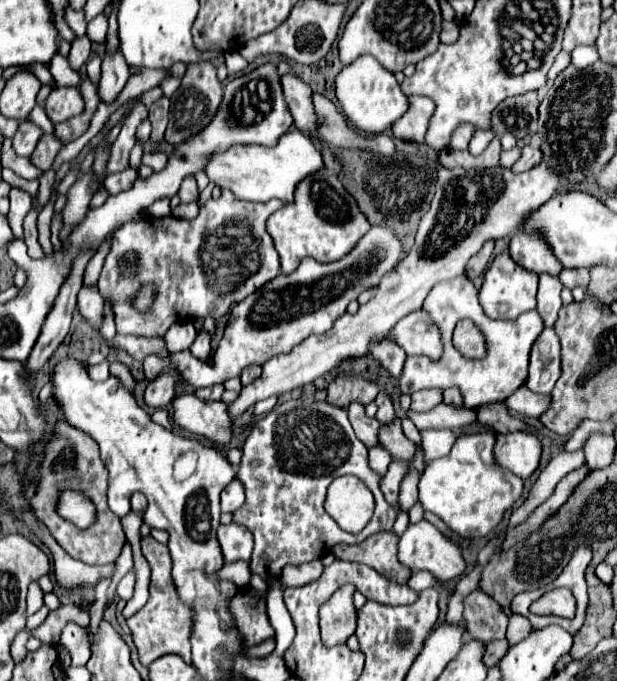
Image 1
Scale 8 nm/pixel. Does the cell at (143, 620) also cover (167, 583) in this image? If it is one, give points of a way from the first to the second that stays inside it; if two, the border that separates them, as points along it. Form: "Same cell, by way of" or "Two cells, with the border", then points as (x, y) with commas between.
Same cell, by way of (152, 603), (164, 598)

